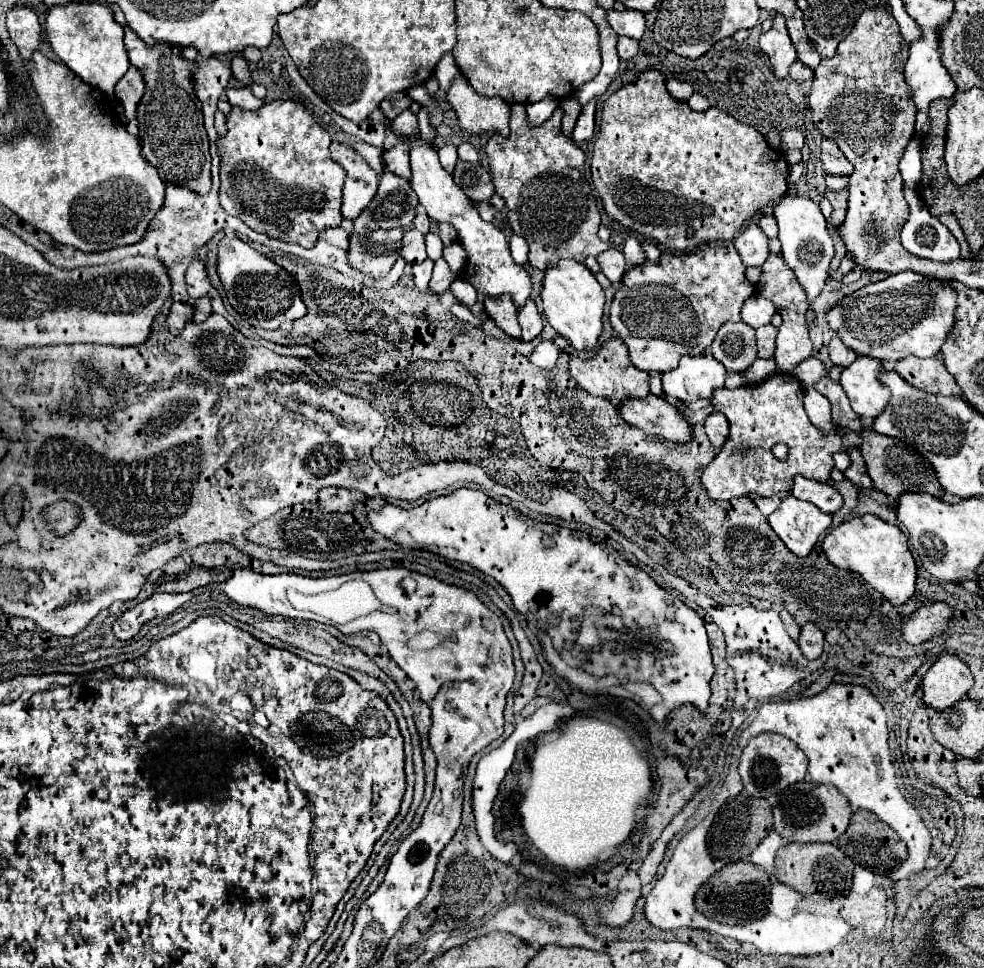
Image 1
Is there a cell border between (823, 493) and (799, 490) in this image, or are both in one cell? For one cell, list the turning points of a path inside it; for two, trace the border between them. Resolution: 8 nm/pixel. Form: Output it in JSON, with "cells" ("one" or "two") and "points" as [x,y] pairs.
{"cells":"one","points":[[805,484]]}

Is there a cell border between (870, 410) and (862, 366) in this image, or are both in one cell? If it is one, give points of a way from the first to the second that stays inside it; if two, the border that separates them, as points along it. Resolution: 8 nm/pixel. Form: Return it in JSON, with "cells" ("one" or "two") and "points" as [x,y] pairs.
{"cells":"one","points":[[867,408],[865,382]]}

